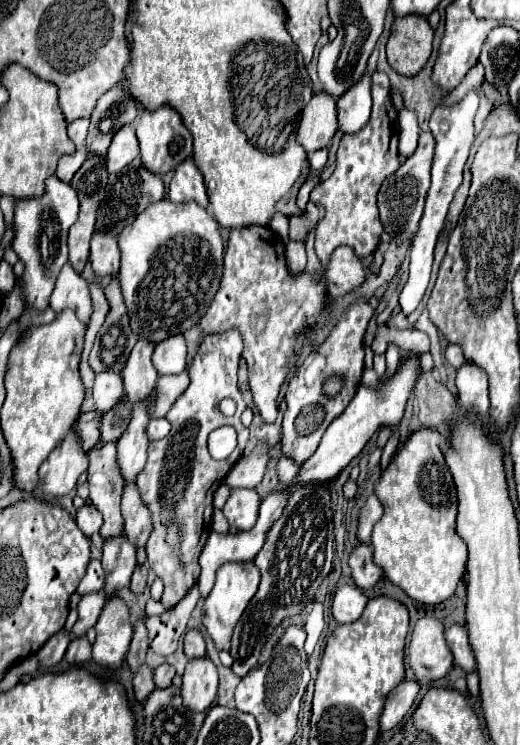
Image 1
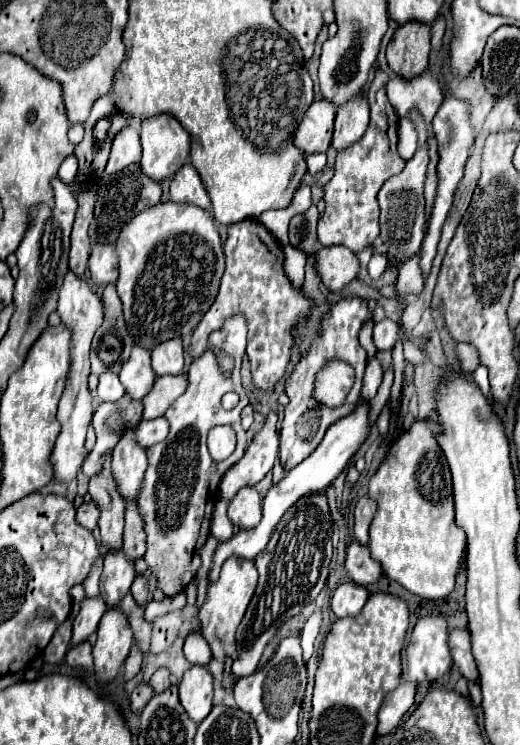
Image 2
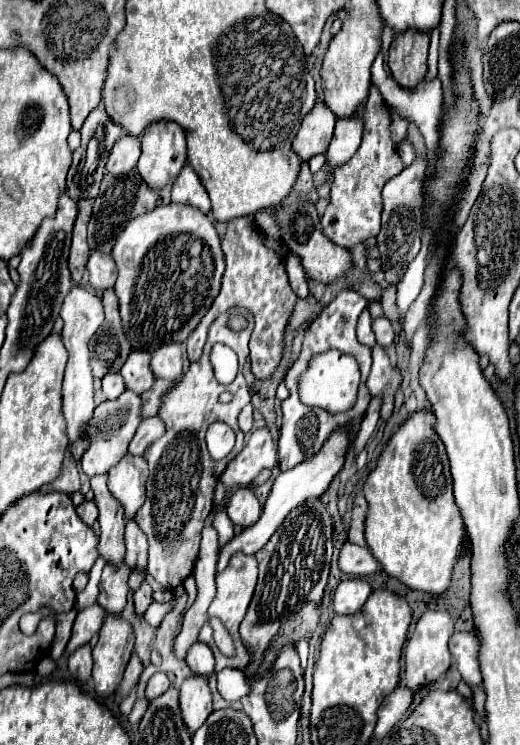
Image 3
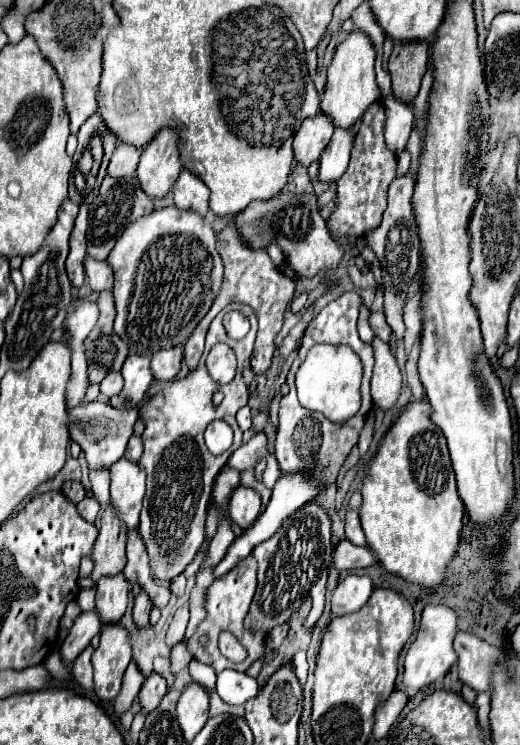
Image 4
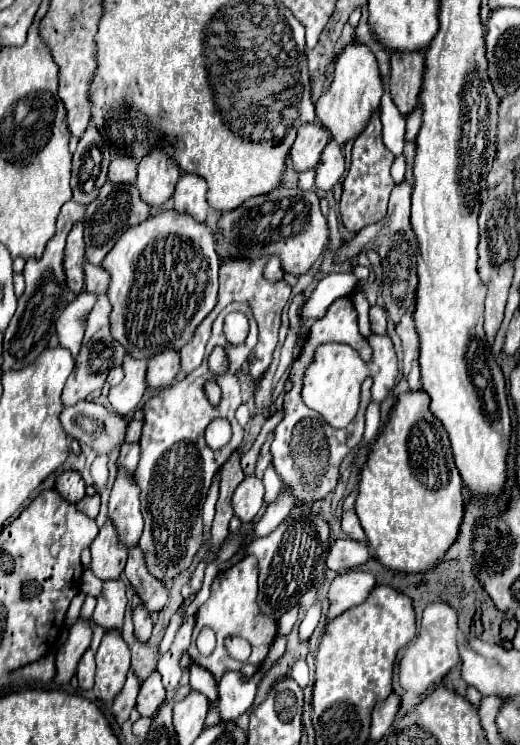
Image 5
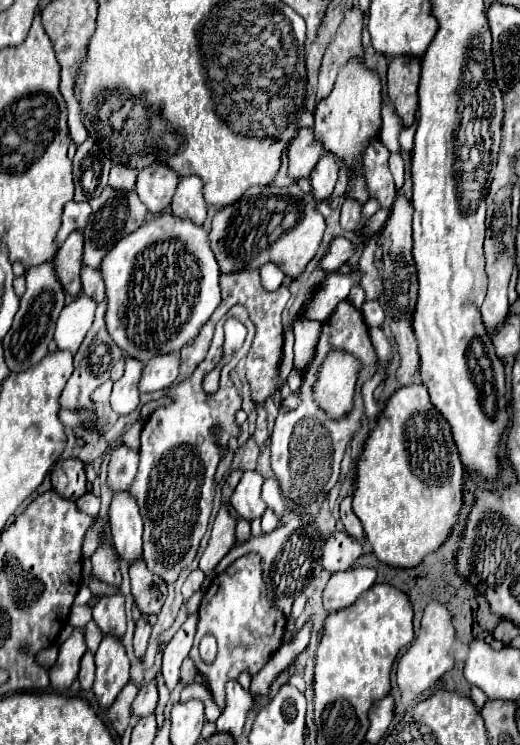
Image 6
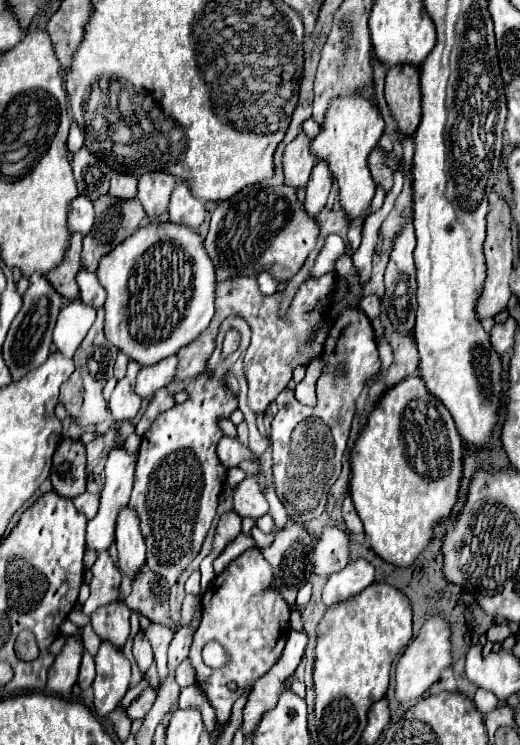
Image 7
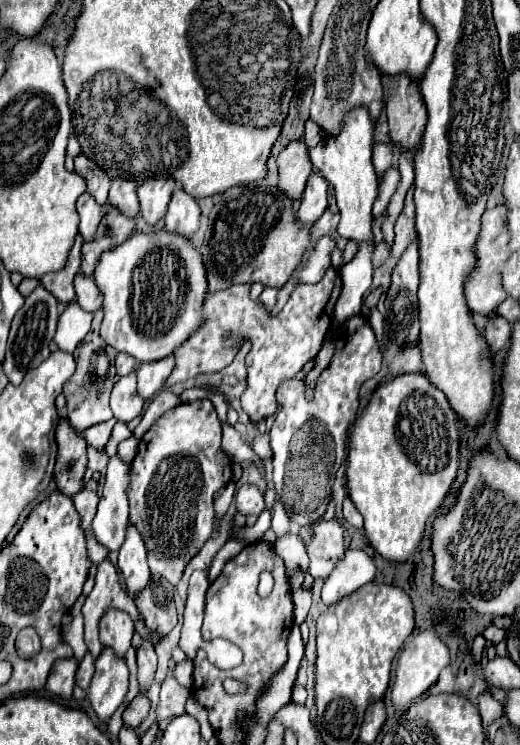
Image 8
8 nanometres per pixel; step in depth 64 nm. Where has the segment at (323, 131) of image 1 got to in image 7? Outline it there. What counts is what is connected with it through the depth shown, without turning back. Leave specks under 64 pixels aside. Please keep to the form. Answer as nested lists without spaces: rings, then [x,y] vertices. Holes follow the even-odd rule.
[[[298,134],[286,148],[282,156],[284,182],[292,188],[304,188],[312,168],[316,166],[316,156],[310,152],[310,138],[306,134]]]

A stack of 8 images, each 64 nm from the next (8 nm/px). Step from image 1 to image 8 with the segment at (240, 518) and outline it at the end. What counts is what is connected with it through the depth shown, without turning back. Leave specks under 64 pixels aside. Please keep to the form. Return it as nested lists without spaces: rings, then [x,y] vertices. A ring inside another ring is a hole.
[[[240,484],[238,490],[236,490],[236,496],[234,496],[234,504],[236,504],[236,510],[244,516],[248,514],[260,514],[266,510],[266,504],[264,504],[264,496],[260,494],[258,486],[256,484]]]

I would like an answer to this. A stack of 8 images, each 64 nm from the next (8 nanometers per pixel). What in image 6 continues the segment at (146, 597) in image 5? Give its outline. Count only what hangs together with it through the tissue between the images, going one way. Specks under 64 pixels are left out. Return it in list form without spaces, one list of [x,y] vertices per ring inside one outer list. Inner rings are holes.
[[[142,560],[130,566],[130,580],[132,580],[132,596],[140,612],[160,614],[166,602],[166,584],[158,576],[148,572]]]

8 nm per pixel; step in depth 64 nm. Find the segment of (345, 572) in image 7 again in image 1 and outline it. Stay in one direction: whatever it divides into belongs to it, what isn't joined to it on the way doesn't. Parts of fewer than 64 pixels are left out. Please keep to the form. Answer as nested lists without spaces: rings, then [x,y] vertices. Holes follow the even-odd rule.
[[[340,586],[332,600],[332,616],[340,624],[348,624],[360,618],[368,598],[366,594],[356,586]]]

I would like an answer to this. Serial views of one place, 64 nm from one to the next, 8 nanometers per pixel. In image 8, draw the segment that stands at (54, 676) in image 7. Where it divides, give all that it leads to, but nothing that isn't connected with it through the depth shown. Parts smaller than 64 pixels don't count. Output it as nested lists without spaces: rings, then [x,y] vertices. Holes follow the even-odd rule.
[[[68,658],[68,660],[60,660],[54,664],[48,682],[46,682],[46,690],[60,696],[60,698],[72,698],[72,688],[74,688],[74,674],[78,668],[78,660],[76,658]]]

